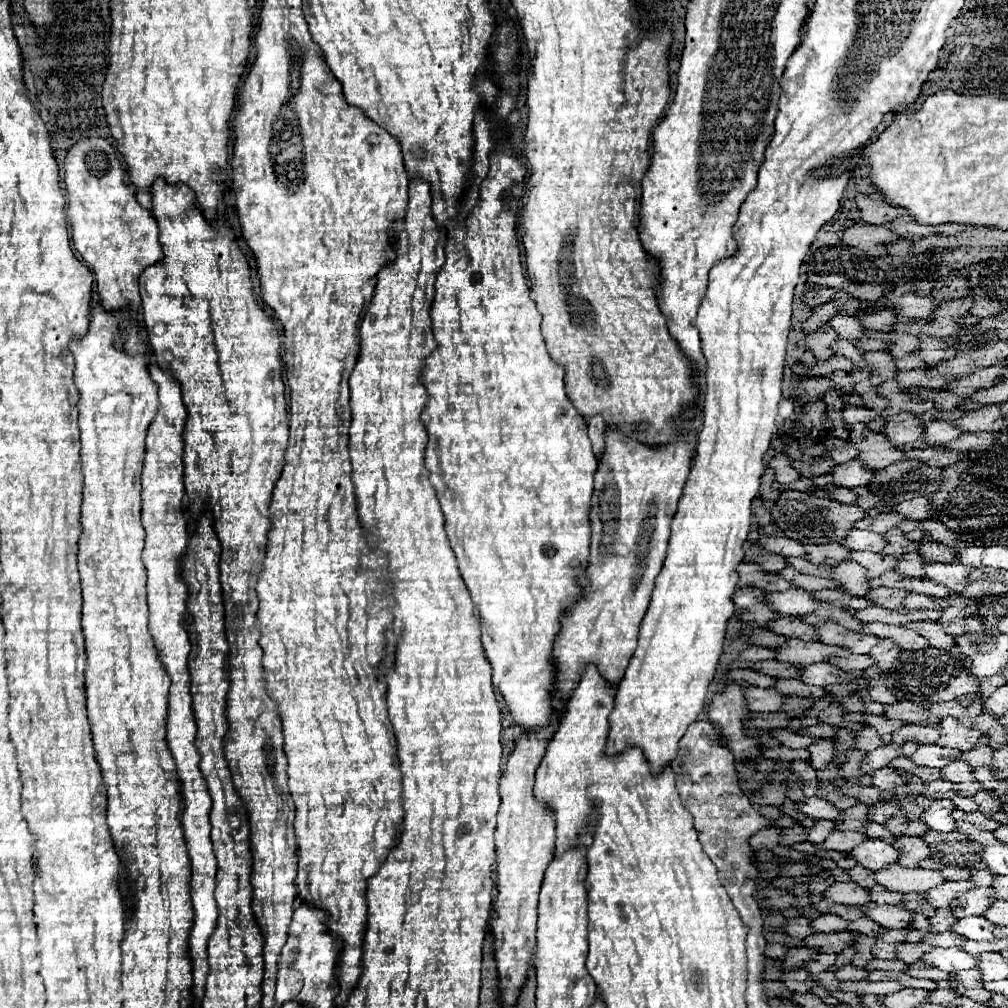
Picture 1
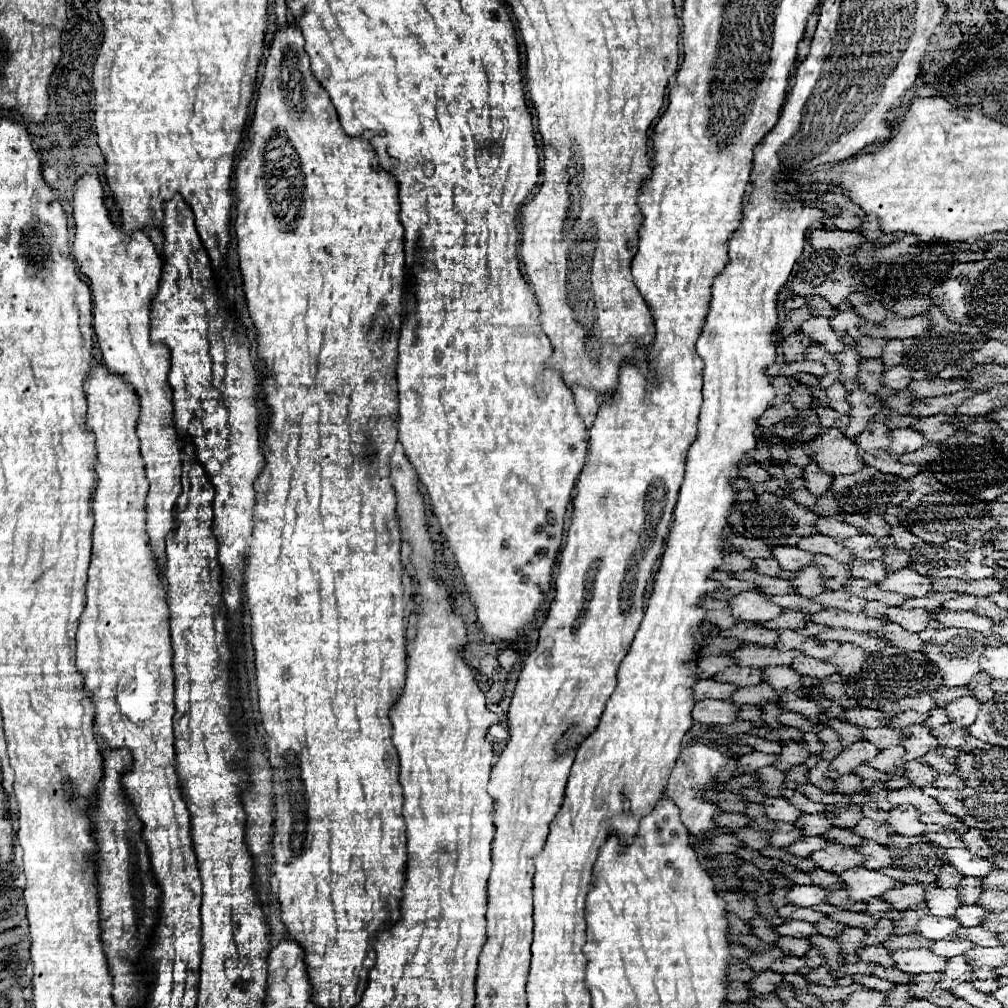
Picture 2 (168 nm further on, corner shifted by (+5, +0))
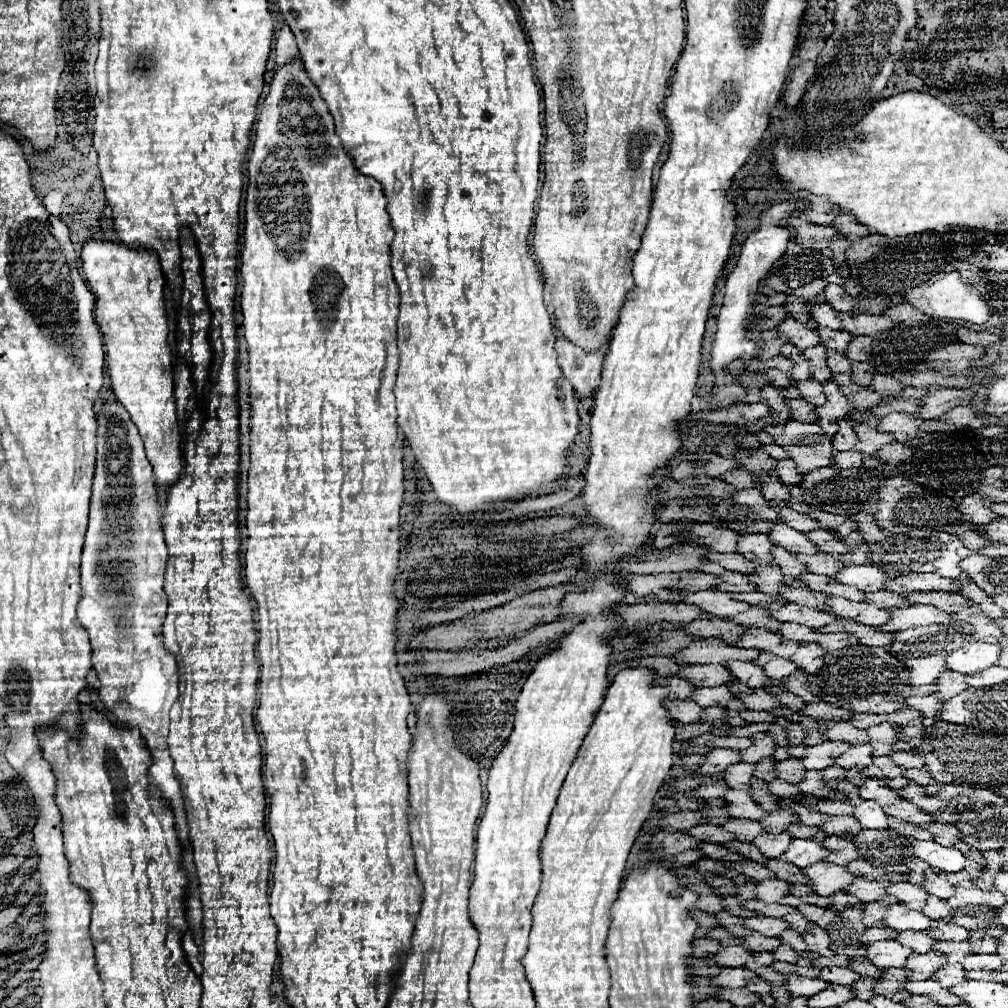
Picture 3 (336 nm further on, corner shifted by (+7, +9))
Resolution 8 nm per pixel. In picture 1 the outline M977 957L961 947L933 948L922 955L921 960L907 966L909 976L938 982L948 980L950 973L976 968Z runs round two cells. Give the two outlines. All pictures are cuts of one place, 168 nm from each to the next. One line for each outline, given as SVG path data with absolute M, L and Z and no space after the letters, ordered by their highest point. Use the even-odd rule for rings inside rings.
M961 947L933 948L924 953L921 960L925 965L937 967L949 974L953 971L976 968L977 964L977 957L970 955Z
M918 960L916 963L907 966L905 973L914 978L930 979L935 982L948 980L948 978L950 978L948 972L942 971L937 967L931 967L931 965L925 965L922 960Z

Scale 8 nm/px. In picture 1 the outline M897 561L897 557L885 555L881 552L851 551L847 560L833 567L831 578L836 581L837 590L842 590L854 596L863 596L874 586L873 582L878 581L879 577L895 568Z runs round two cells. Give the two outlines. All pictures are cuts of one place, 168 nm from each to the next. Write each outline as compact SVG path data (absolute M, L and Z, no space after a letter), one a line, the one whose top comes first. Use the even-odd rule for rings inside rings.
M851 551L847 560L854 561L864 567L866 579L876 582L887 571L895 568L898 558L881 552Z
M850 560L836 564L831 578L836 581L837 590L854 596L863 596L874 586L871 580L866 579L864 567Z

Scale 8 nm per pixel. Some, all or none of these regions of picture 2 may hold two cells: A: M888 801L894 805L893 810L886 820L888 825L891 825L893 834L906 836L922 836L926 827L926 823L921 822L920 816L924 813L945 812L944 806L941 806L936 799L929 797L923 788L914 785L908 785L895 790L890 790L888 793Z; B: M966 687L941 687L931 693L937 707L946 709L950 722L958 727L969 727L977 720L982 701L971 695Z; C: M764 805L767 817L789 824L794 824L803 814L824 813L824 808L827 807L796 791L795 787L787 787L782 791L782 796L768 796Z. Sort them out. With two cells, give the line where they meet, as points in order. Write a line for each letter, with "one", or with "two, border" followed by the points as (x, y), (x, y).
A: two, border (894, 806), (904, 803), (912, 804), (921, 813)
B: two, border (970, 695), (957, 697), (944, 707)
C: two, border (782, 796), (788, 798), (804, 813)

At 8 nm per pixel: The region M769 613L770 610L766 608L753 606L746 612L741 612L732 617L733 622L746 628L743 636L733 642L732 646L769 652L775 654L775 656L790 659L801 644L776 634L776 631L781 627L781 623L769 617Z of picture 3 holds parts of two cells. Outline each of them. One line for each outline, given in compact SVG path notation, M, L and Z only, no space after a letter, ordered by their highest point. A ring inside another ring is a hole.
M753 606L746 612L732 617L732 621L744 626L744 628L766 628L769 631L776 632L781 627L779 621L768 616L770 610L766 608Z
M746 628L743 636L732 643L732 646L737 648L769 652L785 659L790 659L791 655L799 648L799 645L801 644L793 640L787 640L780 634L766 628Z

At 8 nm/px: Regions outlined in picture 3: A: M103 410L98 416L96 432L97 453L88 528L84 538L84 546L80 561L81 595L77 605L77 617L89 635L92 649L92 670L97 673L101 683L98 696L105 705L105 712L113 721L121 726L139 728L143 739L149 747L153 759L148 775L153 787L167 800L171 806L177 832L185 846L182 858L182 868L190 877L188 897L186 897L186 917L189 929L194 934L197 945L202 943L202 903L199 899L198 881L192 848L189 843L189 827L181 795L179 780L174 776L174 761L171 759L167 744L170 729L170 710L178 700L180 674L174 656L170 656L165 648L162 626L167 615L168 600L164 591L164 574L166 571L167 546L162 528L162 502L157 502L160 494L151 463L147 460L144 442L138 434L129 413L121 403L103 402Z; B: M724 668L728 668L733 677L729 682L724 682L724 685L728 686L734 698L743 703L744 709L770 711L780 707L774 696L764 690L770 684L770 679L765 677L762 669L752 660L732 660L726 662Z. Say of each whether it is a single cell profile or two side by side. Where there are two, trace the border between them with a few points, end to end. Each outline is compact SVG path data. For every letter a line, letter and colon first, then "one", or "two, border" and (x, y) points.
A: one
B: two, border (733, 678), (751, 687), (763, 688)

